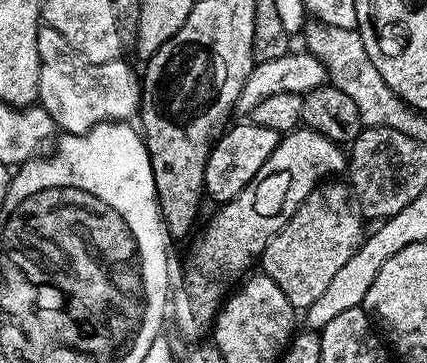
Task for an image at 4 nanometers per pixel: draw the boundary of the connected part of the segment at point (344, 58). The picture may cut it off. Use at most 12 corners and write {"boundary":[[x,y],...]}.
{"boundary":[[313,21],[306,50],[356,102],[364,126],[391,123],[401,98],[385,85],[358,28]]}

